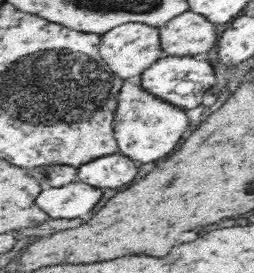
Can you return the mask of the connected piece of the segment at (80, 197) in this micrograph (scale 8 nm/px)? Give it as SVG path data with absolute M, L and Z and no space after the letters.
M74 183L68 187L42 191L36 199L38 207L52 219L74 219L90 213L102 199L102 191L88 187L86 183Z

